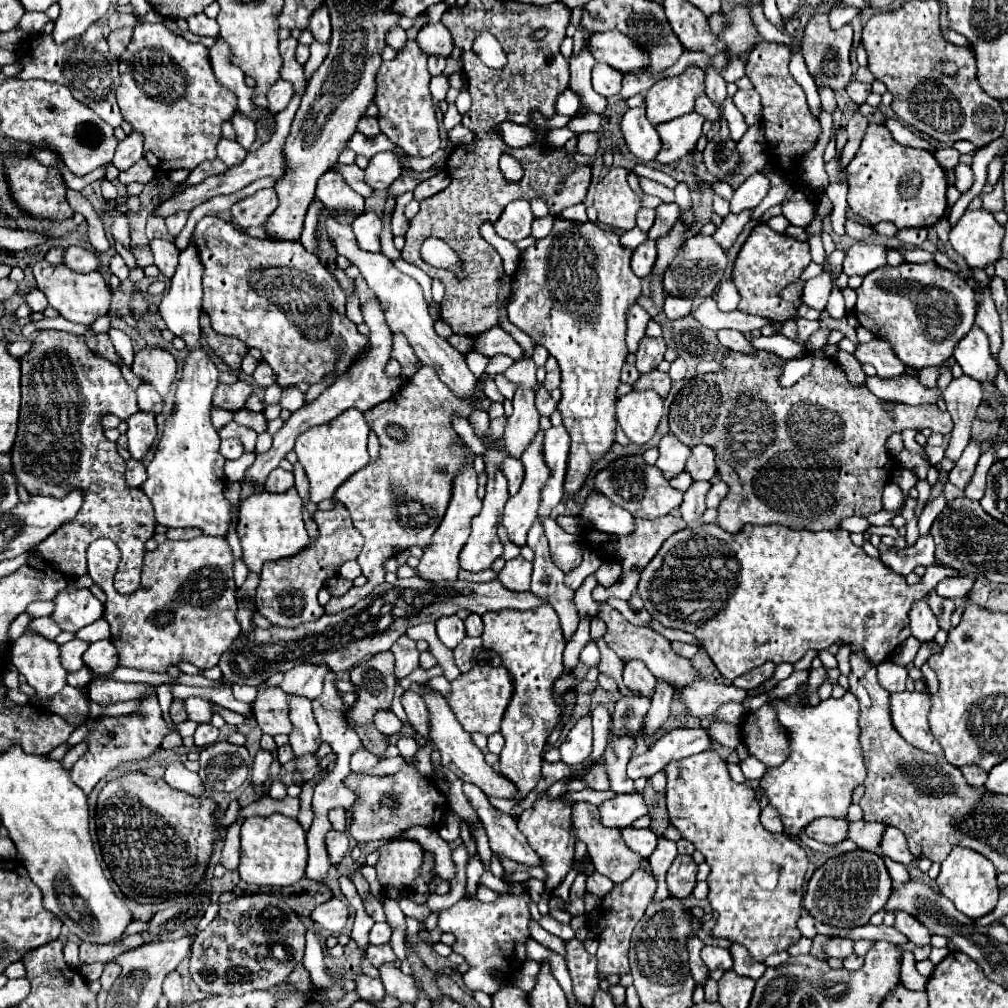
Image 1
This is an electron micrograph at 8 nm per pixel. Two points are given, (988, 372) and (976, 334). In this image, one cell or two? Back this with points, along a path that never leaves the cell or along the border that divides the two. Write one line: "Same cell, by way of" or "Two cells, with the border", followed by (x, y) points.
Same cell, by way of (981, 348)

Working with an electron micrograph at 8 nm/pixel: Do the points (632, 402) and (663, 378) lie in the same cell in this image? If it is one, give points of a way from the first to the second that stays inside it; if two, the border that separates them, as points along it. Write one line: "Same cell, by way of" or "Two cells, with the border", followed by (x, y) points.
Two cells, with the border (633, 390), (652, 389), (655, 390), (662, 398), (664, 398)

